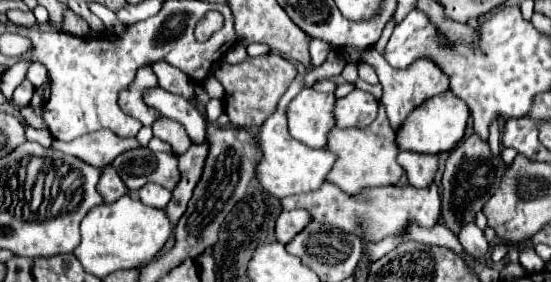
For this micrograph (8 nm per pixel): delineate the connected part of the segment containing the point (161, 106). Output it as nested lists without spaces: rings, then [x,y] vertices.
[[[152,87],[152,89],[144,91],[144,103],[148,107],[154,107],[156,111],[160,111],[164,117],[180,121],[186,127],[186,131],[194,143],[204,141],[206,117],[198,111],[198,107],[190,99],[170,93],[162,87]]]

